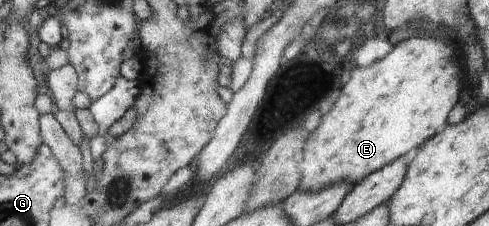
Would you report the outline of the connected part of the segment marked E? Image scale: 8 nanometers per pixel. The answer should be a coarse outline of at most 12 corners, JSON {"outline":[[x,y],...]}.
{"outline":[[407,38],[355,68],[298,189],[355,185],[447,128],[463,72]]}

